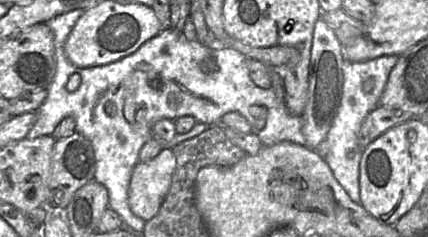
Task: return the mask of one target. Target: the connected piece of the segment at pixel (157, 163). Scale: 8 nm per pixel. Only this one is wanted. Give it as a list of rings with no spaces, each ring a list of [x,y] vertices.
[[[163,148],[153,159],[145,162],[138,162],[131,175],[128,193],[128,204],[132,213],[148,221],[159,211],[171,186],[172,177],[175,171],[176,161],[171,148]]]

